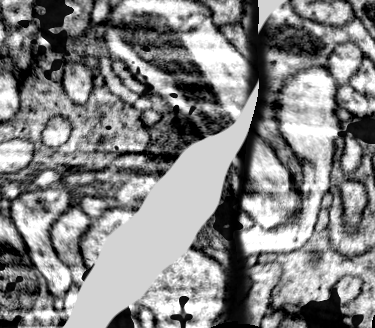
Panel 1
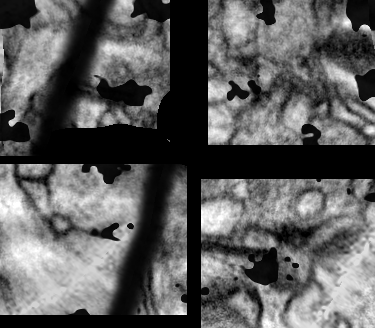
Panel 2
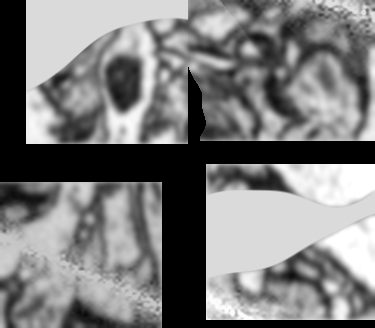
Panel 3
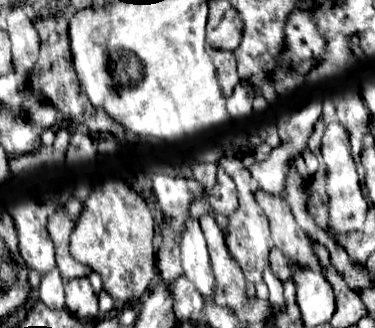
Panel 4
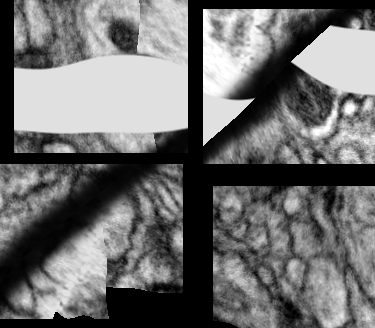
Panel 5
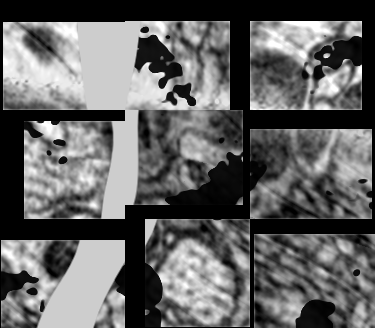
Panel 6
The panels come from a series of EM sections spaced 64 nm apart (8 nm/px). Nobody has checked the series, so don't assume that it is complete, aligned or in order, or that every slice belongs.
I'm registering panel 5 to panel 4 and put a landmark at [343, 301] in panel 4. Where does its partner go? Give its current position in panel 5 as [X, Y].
[362, 311]

